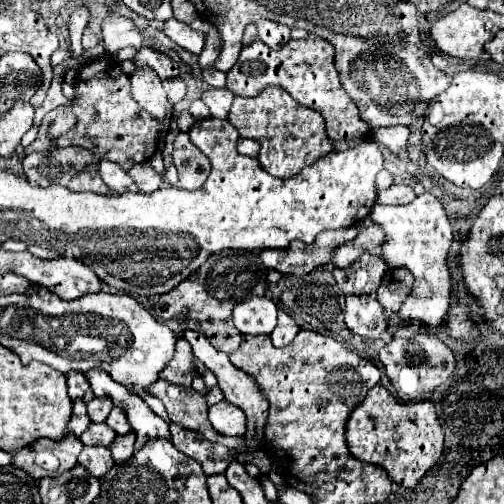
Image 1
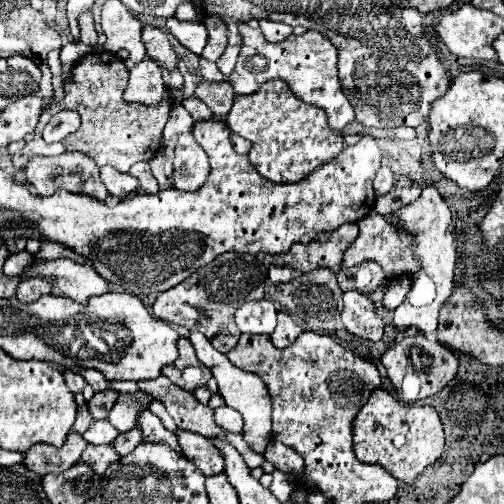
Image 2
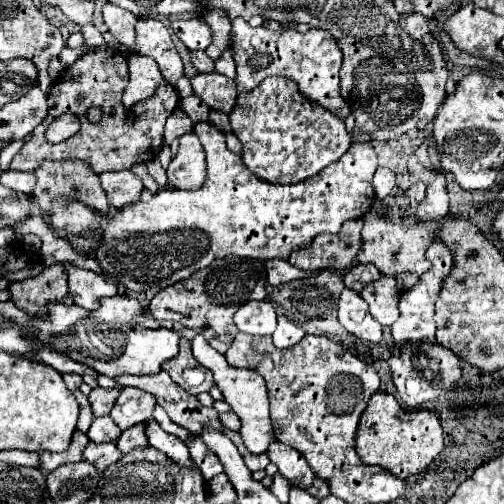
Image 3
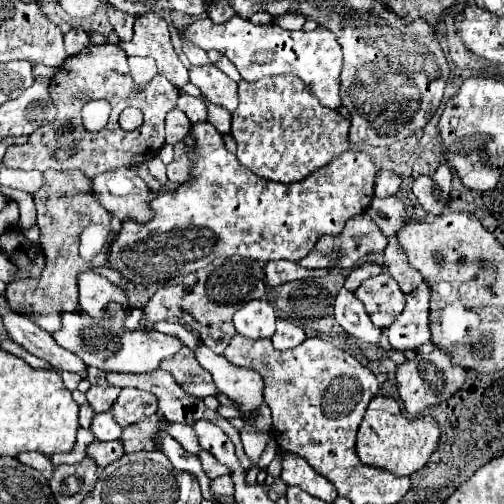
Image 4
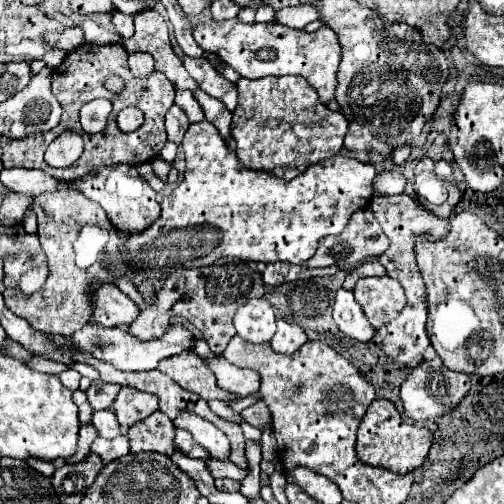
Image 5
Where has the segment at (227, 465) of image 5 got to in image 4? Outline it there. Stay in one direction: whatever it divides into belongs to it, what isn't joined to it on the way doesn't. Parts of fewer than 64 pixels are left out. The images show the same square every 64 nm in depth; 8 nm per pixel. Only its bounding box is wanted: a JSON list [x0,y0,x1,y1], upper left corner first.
[198,452,230,480]

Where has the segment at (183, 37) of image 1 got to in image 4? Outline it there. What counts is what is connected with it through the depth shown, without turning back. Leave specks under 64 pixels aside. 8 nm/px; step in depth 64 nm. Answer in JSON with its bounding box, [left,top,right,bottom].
[182,16,342,108]

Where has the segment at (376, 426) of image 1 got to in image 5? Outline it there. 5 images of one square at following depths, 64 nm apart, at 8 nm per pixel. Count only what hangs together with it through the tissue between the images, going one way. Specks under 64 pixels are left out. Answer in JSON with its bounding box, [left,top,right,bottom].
[356,400,432,474]

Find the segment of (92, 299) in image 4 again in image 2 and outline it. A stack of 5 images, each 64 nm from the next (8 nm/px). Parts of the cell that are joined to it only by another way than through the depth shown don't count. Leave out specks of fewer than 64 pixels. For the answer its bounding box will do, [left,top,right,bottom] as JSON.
[26,258,110,304]

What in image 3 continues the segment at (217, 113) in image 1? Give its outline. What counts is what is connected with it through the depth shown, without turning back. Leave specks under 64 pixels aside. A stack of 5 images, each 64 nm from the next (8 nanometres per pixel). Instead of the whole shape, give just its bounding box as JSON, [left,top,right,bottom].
[190,72,238,114]

